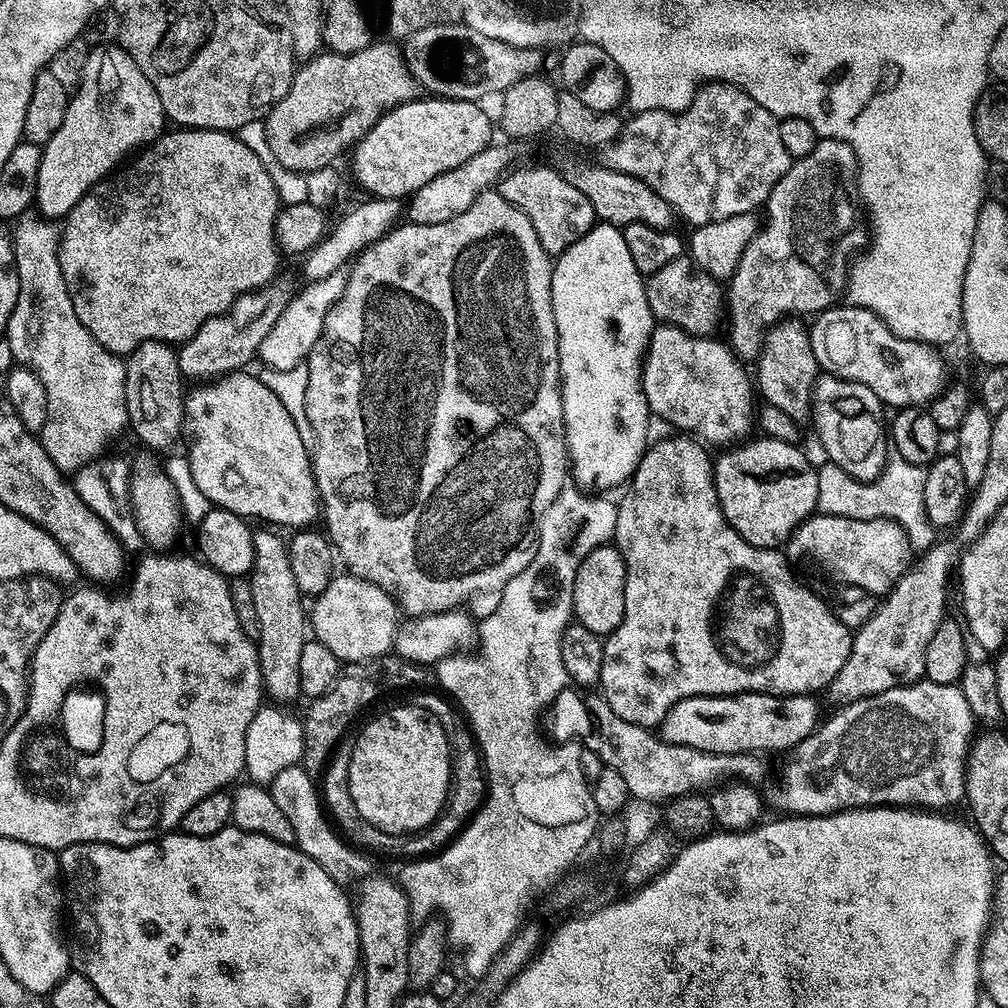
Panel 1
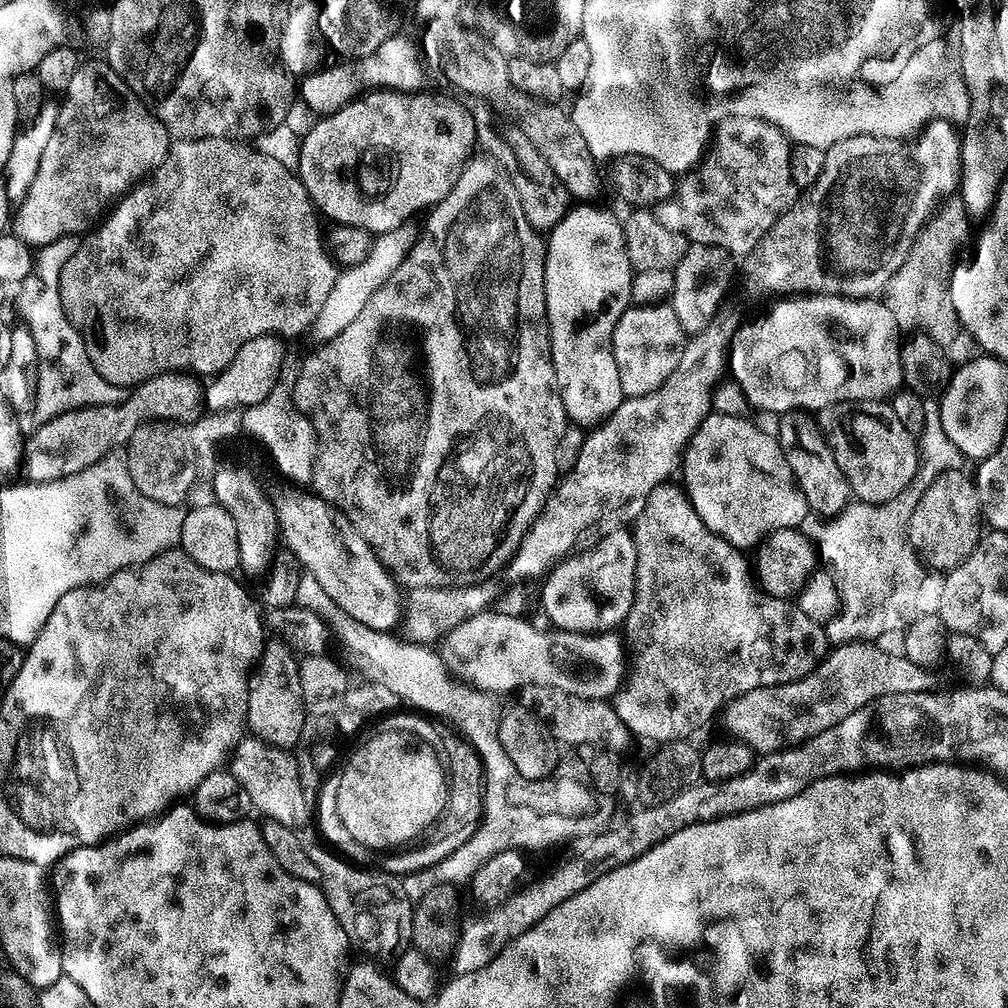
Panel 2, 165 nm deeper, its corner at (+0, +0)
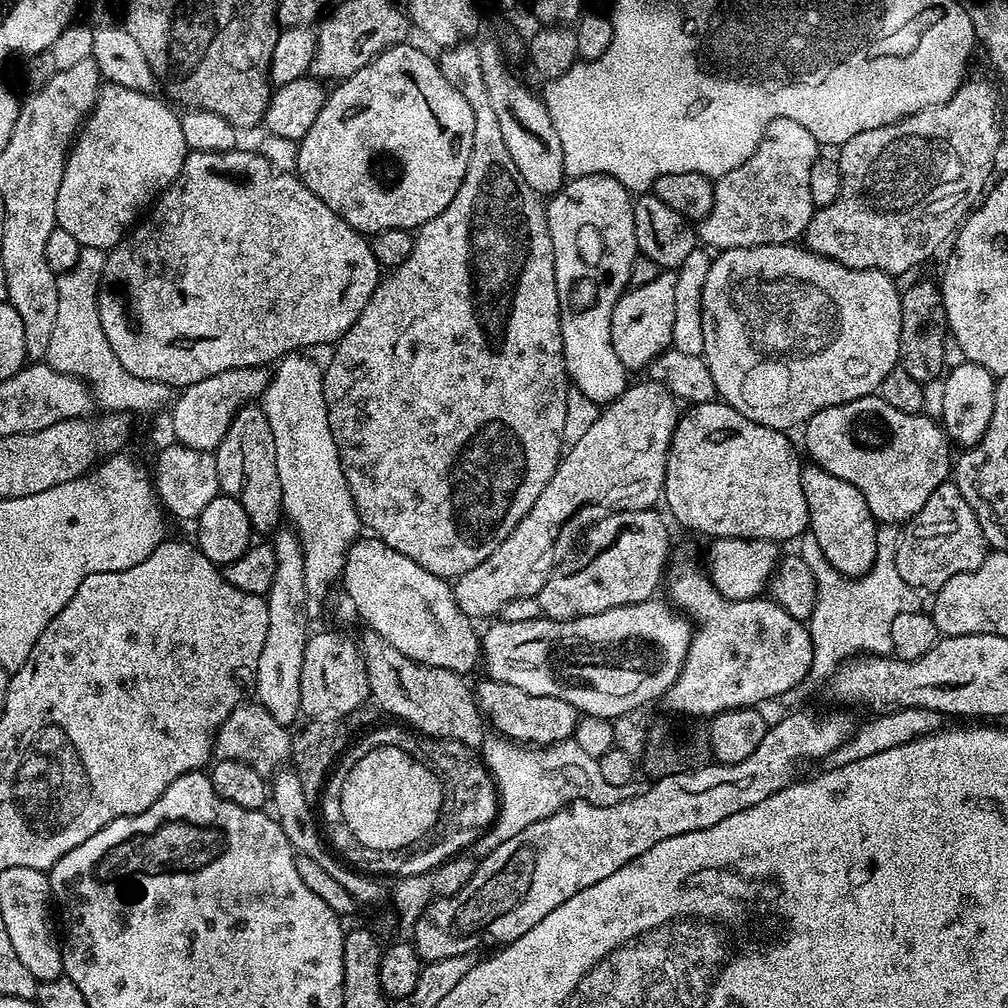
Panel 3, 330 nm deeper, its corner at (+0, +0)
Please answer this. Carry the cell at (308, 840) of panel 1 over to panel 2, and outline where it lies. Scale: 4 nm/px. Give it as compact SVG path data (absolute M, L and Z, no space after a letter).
M245 738L232 752L230 771L234 774L234 778L238 778L238 782L242 782L246 794L250 794L253 809L257 813L261 812L261 817L277 820L291 828L307 822L310 802L306 794L302 794L302 782L298 778L296 758L291 751L275 748L265 740Z

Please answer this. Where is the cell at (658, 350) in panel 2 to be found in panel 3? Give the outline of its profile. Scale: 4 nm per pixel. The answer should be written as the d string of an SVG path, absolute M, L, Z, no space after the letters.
M661 271L646 285L629 287L614 306L614 314L610 314L610 342L614 346L614 354L618 354L618 362L622 362L624 369L647 369L656 357L672 348L675 285L675 271Z

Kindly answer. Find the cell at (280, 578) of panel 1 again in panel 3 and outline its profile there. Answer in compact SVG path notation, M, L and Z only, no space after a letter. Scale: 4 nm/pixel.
M251 403L240 408L238 414L230 422L230 430L226 430L226 438L222 438L220 445L214 449L214 455L218 482L223 495L236 496L238 494L242 510L246 510L246 518L250 518L253 529L257 533L268 531L271 533L277 527L275 524L282 520L284 503L282 502L282 486L278 482L278 466L275 465L274 434L270 434L270 424L263 407Z

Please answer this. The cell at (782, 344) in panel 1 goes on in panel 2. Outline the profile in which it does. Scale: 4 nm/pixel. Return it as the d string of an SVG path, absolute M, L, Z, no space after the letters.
M793 410L783 413L779 420L780 425L774 428L774 435L780 441L782 454L786 454L786 463L790 465L790 470L794 474L796 484L802 490L809 509L813 513L818 512L824 516L823 518L835 517L853 499L852 488L846 482L846 478L834 458L832 448L828 445L828 439L824 437L824 431L820 429L817 417L804 410Z

